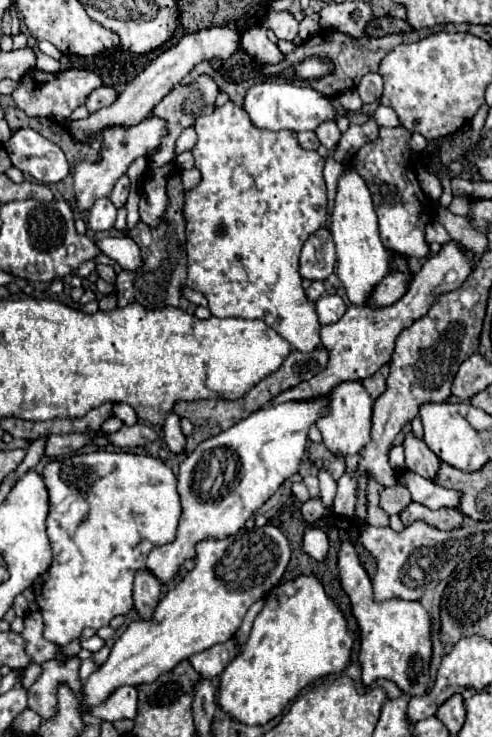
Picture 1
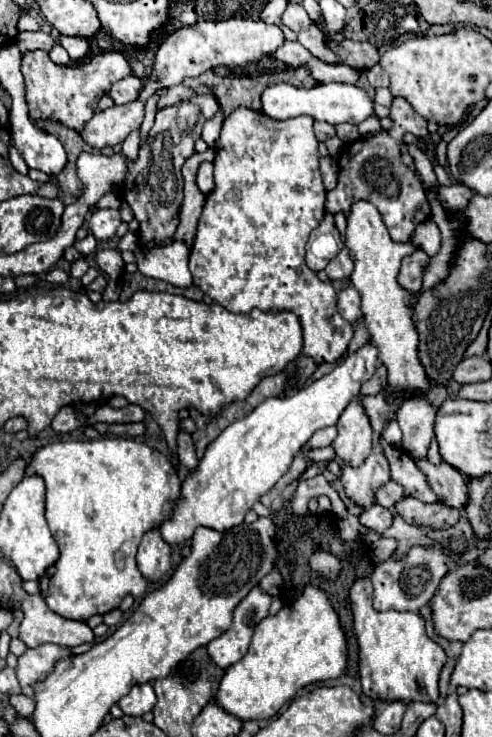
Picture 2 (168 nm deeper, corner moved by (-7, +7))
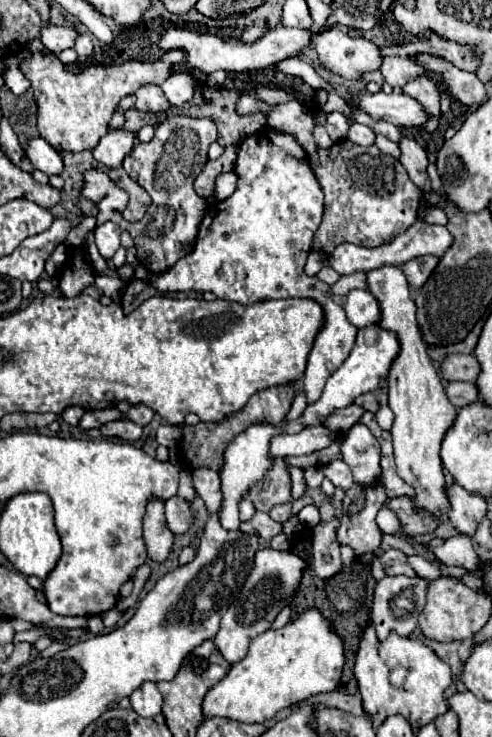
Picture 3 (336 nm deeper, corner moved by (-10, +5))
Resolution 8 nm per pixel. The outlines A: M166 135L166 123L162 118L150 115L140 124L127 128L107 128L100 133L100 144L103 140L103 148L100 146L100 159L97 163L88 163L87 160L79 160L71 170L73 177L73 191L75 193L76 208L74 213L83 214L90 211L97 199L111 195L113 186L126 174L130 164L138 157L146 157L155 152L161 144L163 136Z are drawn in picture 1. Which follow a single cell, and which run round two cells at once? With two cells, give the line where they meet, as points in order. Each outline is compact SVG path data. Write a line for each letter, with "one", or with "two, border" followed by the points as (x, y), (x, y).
A: one

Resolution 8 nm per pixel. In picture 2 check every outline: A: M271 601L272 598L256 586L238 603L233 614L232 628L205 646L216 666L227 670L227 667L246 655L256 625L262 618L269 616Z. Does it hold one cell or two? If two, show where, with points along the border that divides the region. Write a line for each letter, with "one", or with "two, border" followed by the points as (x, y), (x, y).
A: one

